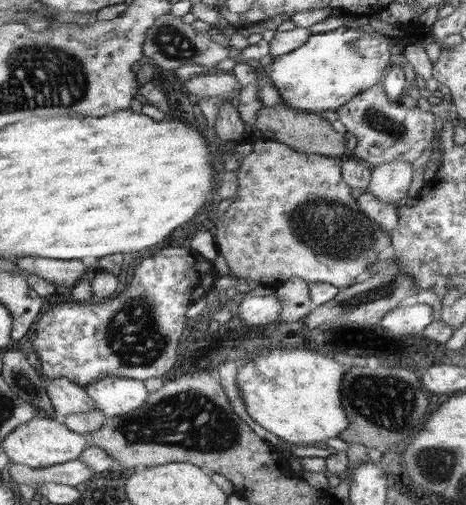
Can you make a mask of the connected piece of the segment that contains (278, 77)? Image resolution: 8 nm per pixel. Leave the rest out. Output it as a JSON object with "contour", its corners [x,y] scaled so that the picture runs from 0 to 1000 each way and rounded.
{"contour":[[[871,46],[856,50],[856,59],[858,67],[837,77],[818,63],[753,48],[721,61],[667,69],[667,77],[637,101],[586,115],[573,131],[577,158],[616,208],[665,224],[721,222],[770,184],[811,168],[820,168],[835,192],[854,202],[873,176],[873,162],[863,133],[837,121],[837,89],[845,97],[850,91],[858,109],[867,109],[876,89],[918,73],[923,55],[901,46]]]}

